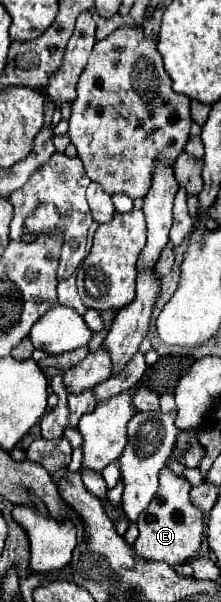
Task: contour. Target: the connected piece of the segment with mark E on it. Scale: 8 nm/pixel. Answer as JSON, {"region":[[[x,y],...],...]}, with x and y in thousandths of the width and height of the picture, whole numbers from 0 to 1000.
{"region":[[[742,776],[724,782],[715,816],[688,826],[670,846],[652,846],[615,865],[633,889],[606,902],[606,915],[624,925],[661,932],[742,932],[787,942],[896,922],[905,902],[923,895],[923,849],[905,849],[905,842],[860,832],[860,812],[869,806],[778,779]]]}

